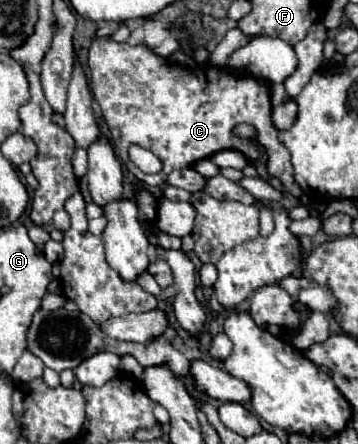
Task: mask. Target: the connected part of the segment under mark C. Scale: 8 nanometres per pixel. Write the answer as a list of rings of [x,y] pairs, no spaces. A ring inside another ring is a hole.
[[[99,37],[89,47],[91,91],[103,111],[103,119],[111,131],[113,143],[119,149],[119,157],[133,171],[137,179],[147,185],[163,185],[173,169],[185,169],[209,155],[235,149],[247,159],[261,157],[261,147],[269,157],[269,173],[283,183],[283,189],[293,197],[301,195],[301,187],[293,179],[289,151],[277,139],[277,129],[271,119],[271,95],[269,85],[261,79],[231,75],[227,69],[195,67],[185,69],[179,65],[167,65],[167,61],[151,53],[145,45],[131,47],[127,43],[115,43],[107,37]],[[241,123],[255,127],[253,139],[243,139],[233,133]],[[139,145],[149,149],[163,161],[163,171],[147,175],[129,163],[127,149]]]

